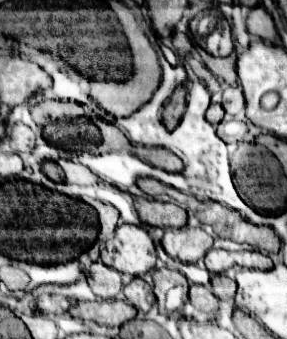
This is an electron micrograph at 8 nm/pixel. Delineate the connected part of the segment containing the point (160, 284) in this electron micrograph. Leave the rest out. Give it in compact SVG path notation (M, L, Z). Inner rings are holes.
M162 267L162 269L154 269L152 271L152 281L154 281L154 295L156 295L156 301L160 305L160 311L166 313L166 295L168 291L172 291L174 287L182 287L184 291L188 291L188 281L186 277L176 271L176 269L168 269L168 267Z

